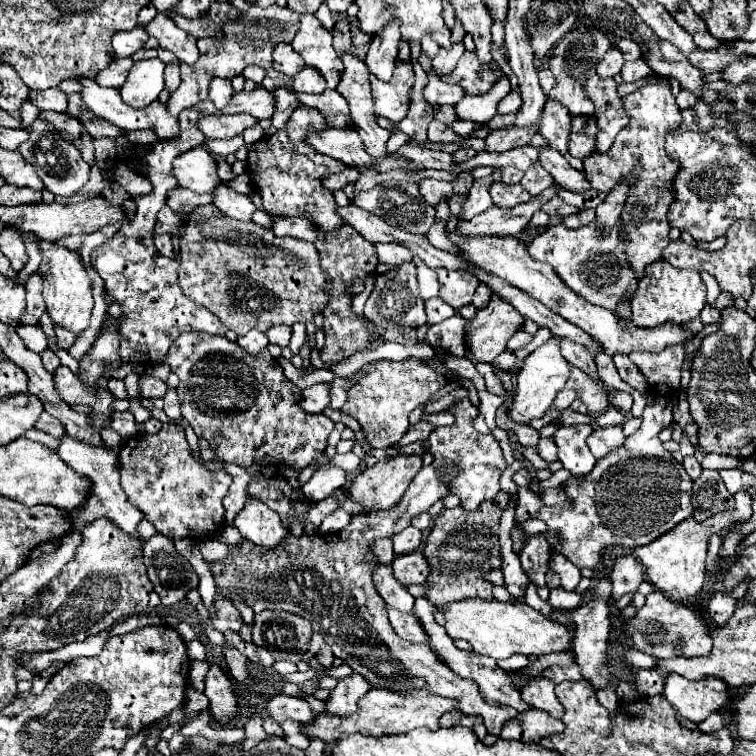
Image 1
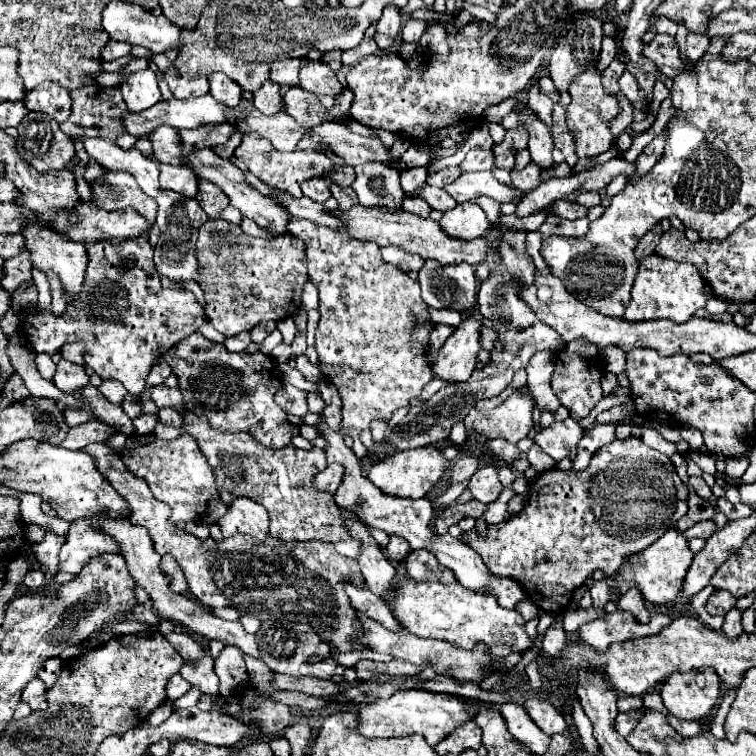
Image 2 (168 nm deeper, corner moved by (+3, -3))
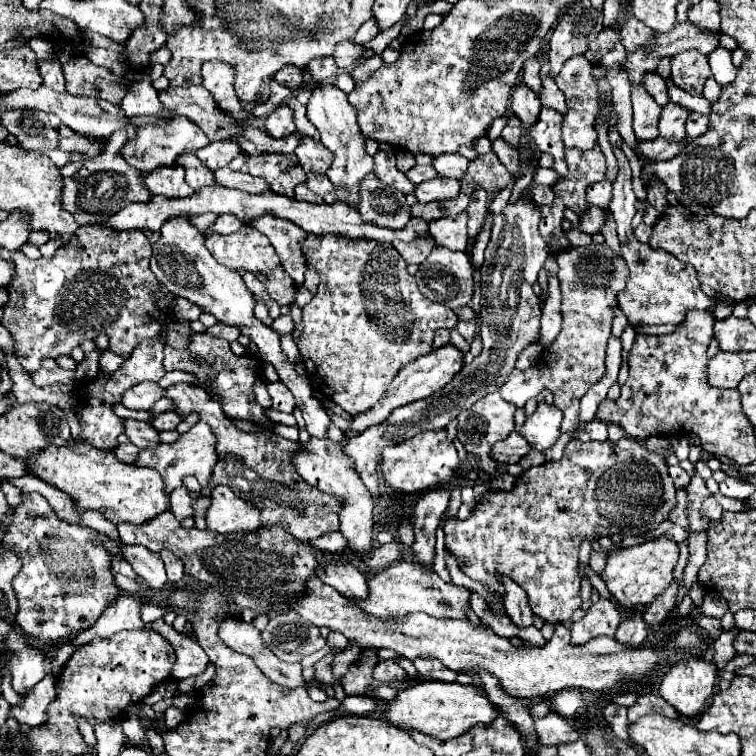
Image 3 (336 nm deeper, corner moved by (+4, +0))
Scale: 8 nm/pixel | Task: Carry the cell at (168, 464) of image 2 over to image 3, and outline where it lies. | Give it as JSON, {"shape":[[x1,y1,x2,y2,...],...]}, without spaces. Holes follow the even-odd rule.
{"shape":[[203,420,197,422,189,432,181,434,177,442,173,444,159,444,155,448,149,450,141,450,139,458,137,458,137,466,145,466,145,468,153,468,161,474,163,482,165,482,165,492,171,494,177,486,183,486,183,478,185,476,195,476,199,480,199,484,205,488,213,468,217,464,217,448,215,448,217,438,213,438,213,432,209,428,209,424,205,424]]}

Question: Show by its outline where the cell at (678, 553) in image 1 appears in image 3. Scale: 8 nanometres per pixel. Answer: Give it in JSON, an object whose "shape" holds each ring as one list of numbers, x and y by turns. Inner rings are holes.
{"shape":[[659,536,657,540,645,542,641,546,613,548,607,554,607,564,603,568,601,578,603,578,611,598,617,600,619,606,623,606,627,610,639,608,639,606,653,602,653,598,671,584,677,558,679,558,679,548,667,536]]}

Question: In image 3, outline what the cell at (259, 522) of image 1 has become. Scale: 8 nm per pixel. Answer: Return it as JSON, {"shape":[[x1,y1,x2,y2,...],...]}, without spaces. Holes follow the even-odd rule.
{"shape":[[215,486,211,490,211,506,207,510,207,528,219,534,231,532,255,532,261,526,259,510,235,496,227,486]]}

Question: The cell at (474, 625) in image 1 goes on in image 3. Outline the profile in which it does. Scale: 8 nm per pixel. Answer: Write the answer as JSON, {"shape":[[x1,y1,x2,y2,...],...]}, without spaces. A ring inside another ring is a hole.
{"shape":[[397,562,369,578,369,596,365,600,353,600,361,610,389,618,405,616,411,612,425,612,433,618,465,618,469,610,469,590,455,584,445,584,433,570,421,568,419,564]]}

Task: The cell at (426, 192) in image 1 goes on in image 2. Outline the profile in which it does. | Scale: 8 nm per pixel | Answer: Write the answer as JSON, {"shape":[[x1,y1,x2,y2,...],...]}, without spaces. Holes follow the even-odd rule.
{"shape":[[412,167,404,171,400,175,400,183,402,183,402,191,406,193,406,197,416,197,418,189,426,185,426,177,428,177,426,167]]}

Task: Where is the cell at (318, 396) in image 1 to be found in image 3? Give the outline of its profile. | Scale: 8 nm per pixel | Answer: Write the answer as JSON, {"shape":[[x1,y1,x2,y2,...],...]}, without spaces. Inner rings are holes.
{"shape":[[283,382,267,384,267,390,269,390,269,396,271,396,271,400,273,400,273,410,287,412,287,414,293,412,293,408,295,408,295,398,293,398,293,394,289,392,289,388,285,388]]}

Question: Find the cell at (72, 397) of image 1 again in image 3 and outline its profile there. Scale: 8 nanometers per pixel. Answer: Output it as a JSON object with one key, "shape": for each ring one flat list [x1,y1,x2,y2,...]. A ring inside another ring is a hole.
{"shape":[[123,420,125,422,125,434,129,436,129,440,145,450,145,448,155,448,157,444,161,444,159,440,159,432,151,426,151,424,145,424,145,422,139,422,139,420]]}

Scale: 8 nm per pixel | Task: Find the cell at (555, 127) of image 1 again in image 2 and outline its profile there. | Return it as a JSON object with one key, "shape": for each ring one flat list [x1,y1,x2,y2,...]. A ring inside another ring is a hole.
{"shape":[[532,85,528,91,528,107,538,115,538,119,542,119,542,123,546,123,546,127,552,127,552,99,542,95,538,85]]}

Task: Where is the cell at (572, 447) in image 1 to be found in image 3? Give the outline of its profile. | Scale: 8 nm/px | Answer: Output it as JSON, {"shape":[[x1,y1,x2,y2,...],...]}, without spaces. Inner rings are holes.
{"shape":[[539,402,537,410,527,416,525,424,521,426,519,434,525,436,537,450,545,452,549,446,555,444,559,432,559,424,561,424,561,410,553,404,547,402]]}

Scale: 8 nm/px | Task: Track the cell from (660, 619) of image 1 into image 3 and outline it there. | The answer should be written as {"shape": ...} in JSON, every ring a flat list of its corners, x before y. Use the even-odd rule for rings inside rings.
{"shape":[[613,600,595,602,583,620,571,626,571,644,585,644,597,636,613,636,621,624,621,612]]}

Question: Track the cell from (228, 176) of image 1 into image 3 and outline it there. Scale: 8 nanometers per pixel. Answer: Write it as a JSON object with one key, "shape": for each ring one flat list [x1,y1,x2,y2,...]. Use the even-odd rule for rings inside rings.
{"shape":[[261,216,261,218,253,220,251,226,269,238,271,246,275,248,275,252,281,260,281,266,293,278,293,282,303,284,303,280,305,280,303,274,307,270,303,242,305,242,307,234,301,232,301,228,297,228,289,220,281,220,275,216]]}

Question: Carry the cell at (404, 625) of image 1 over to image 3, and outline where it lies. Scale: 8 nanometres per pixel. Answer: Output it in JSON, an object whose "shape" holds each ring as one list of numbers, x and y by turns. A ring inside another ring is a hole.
{"shape":[[321,562,317,566,317,578,341,592,343,596,351,598,365,598,367,596,367,578,365,574,353,564,335,564,335,562]]}

